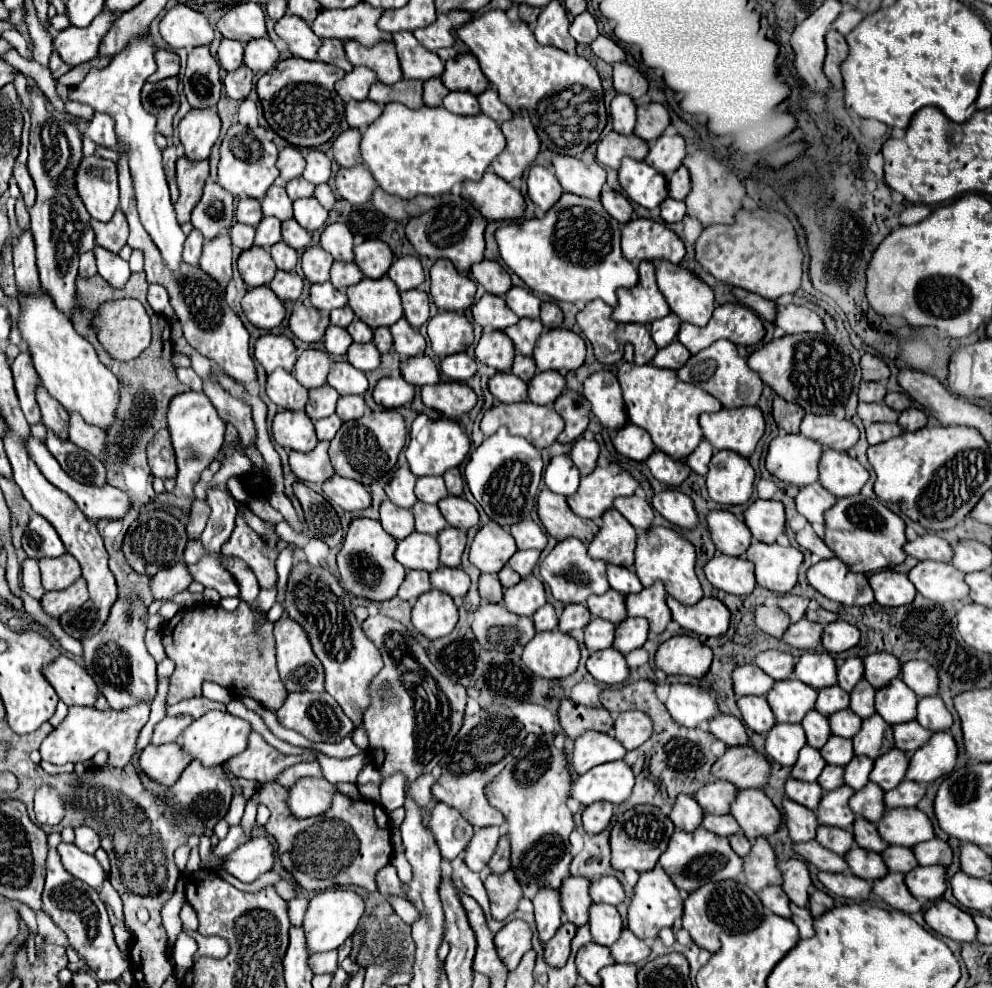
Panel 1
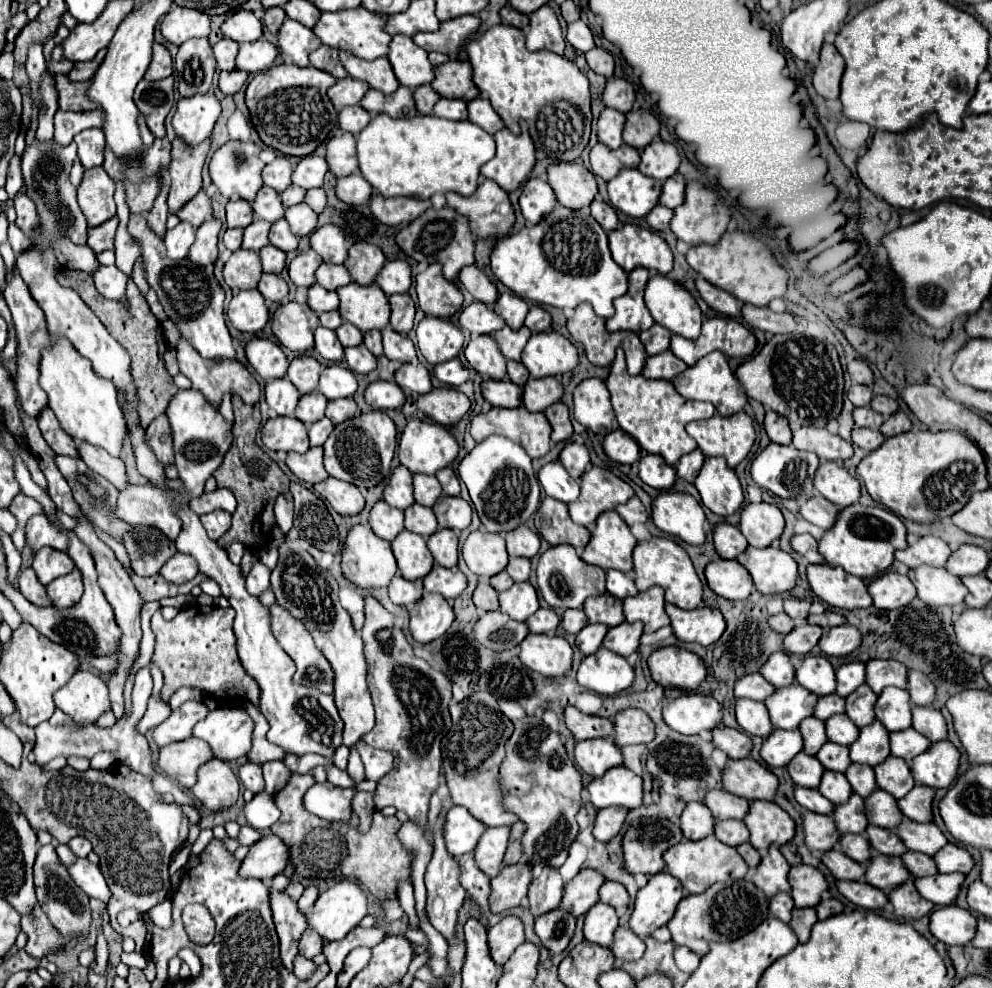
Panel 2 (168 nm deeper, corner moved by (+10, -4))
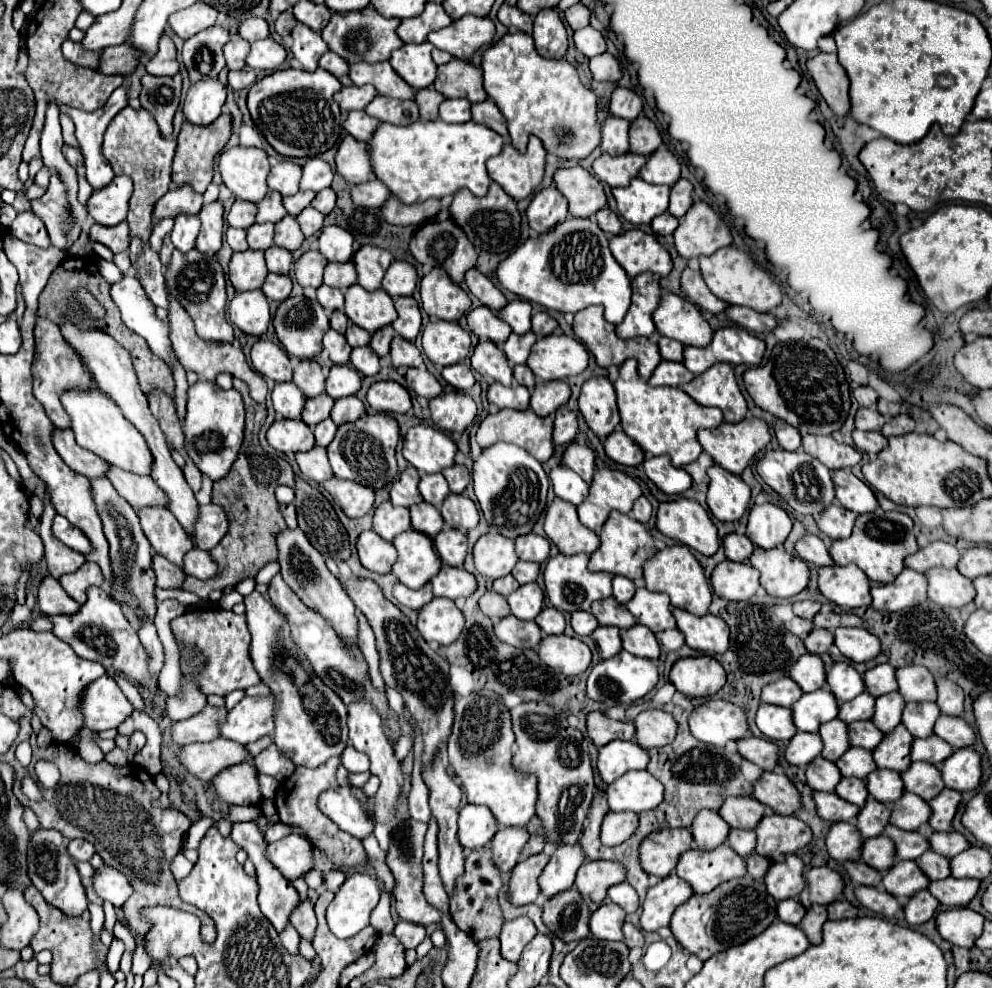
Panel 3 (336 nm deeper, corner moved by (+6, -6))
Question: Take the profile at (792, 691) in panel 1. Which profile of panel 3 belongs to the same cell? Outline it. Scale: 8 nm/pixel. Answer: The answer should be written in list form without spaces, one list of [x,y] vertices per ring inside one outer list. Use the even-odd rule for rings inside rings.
[[[820,688],[802,698],[792,706],[794,724],[802,732],[818,732],[820,724],[830,722],[838,716],[838,700],[828,688]]]

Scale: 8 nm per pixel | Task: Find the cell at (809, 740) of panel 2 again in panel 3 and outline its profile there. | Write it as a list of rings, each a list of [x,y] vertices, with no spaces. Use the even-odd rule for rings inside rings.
[[[838,718],[822,724],[818,734],[822,736],[822,742],[824,742],[822,756],[826,760],[830,760],[830,762],[836,762],[850,748],[850,742],[848,742],[848,724],[842,722],[842,720],[838,720]]]

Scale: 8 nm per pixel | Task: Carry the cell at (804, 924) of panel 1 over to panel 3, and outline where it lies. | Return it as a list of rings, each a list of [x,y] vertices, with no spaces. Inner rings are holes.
[[[814,904],[814,906],[806,912],[804,920],[800,922],[800,928],[806,932],[806,936],[808,936],[808,940],[810,940],[812,944],[820,944],[820,942],[822,942],[822,926],[824,926],[826,920],[828,920],[826,906]]]

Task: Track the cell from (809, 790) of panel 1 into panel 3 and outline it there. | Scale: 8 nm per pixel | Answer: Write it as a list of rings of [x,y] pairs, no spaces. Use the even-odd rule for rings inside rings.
[[[814,792],[814,800],[816,800],[818,816],[828,822],[838,822],[838,820],[854,822],[860,810],[860,806],[854,806],[838,798],[834,792]]]

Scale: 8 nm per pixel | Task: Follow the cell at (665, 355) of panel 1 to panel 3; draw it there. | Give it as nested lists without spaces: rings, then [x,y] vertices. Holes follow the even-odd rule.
[[[662,360],[652,378],[648,380],[650,386],[682,386],[686,382],[690,382],[694,378],[694,374],[682,364],[682,362],[668,362]]]

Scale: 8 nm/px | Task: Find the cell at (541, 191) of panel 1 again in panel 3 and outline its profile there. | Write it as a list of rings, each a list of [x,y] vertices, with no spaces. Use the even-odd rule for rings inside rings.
[[[554,186],[542,188],[534,194],[526,210],[526,218],[530,228],[534,228],[538,234],[550,232],[568,218],[568,202]]]

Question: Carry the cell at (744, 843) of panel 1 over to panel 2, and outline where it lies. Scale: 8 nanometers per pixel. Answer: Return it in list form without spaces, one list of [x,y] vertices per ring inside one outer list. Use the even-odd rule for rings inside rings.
[[[748,842],[736,846],[736,850],[738,850],[738,854],[744,858],[744,862],[746,862],[750,868],[756,868],[756,866],[758,866],[758,862],[760,862],[760,854],[758,854]]]

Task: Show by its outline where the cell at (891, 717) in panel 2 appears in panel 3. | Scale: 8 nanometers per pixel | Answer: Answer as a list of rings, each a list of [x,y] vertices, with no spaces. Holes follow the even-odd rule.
[[[910,702],[904,708],[902,724],[916,736],[916,738],[928,738],[934,734],[934,722],[940,716],[940,708],[936,702]]]

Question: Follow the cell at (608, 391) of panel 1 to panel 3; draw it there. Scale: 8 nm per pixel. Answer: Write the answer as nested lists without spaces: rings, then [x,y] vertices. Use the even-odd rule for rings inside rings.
[[[594,376],[584,382],[578,406],[586,424],[600,440],[604,440],[620,424],[616,408],[616,392],[606,376]]]

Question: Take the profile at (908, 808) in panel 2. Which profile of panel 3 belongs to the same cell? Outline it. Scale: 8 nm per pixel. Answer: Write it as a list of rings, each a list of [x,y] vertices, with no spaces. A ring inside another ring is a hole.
[[[944,788],[936,798],[930,800],[930,806],[932,806],[930,826],[936,832],[950,832],[952,830],[952,820],[956,816],[960,800],[962,800],[962,794],[958,790],[950,790],[950,788]]]

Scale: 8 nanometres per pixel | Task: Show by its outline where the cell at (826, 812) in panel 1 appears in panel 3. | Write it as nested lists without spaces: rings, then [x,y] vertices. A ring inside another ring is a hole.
[[[868,798],[858,814],[858,830],[864,840],[876,838],[890,824],[890,808],[874,798]]]

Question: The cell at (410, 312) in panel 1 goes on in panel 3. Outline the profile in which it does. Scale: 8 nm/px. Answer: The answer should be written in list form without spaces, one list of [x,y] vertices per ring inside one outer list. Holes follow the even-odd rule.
[[[398,298],[396,300],[396,310],[398,318],[392,322],[392,328],[406,340],[416,340],[420,326],[422,326],[422,316],[420,308],[414,298]]]

